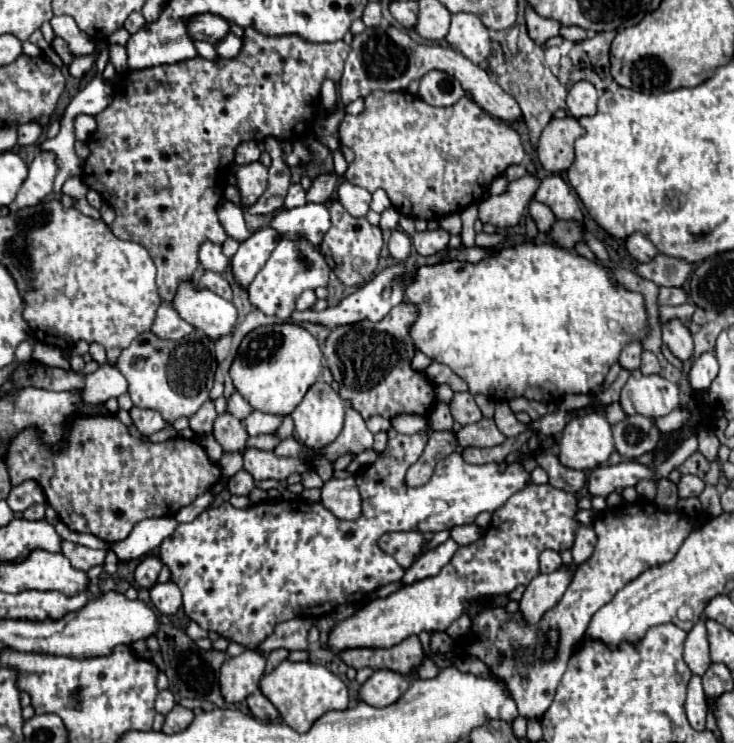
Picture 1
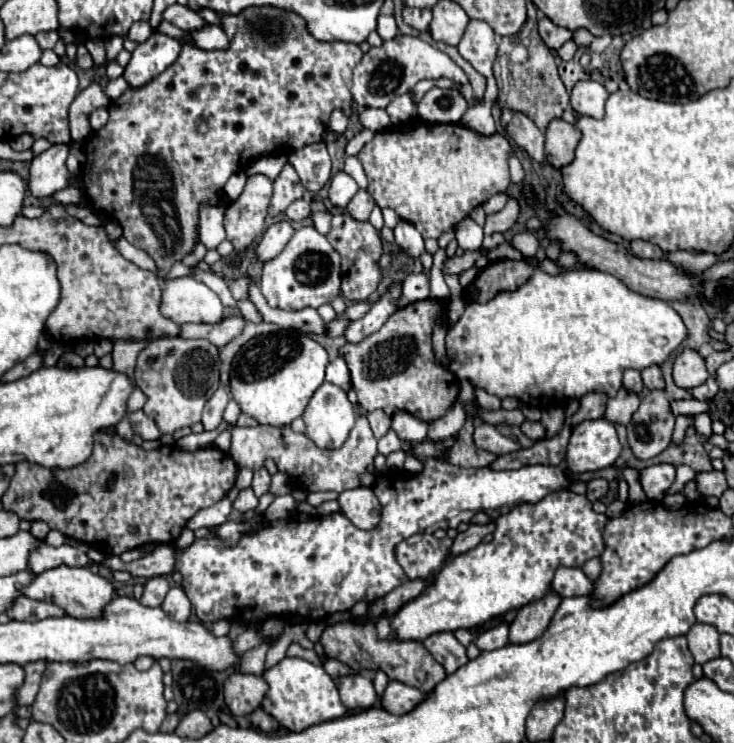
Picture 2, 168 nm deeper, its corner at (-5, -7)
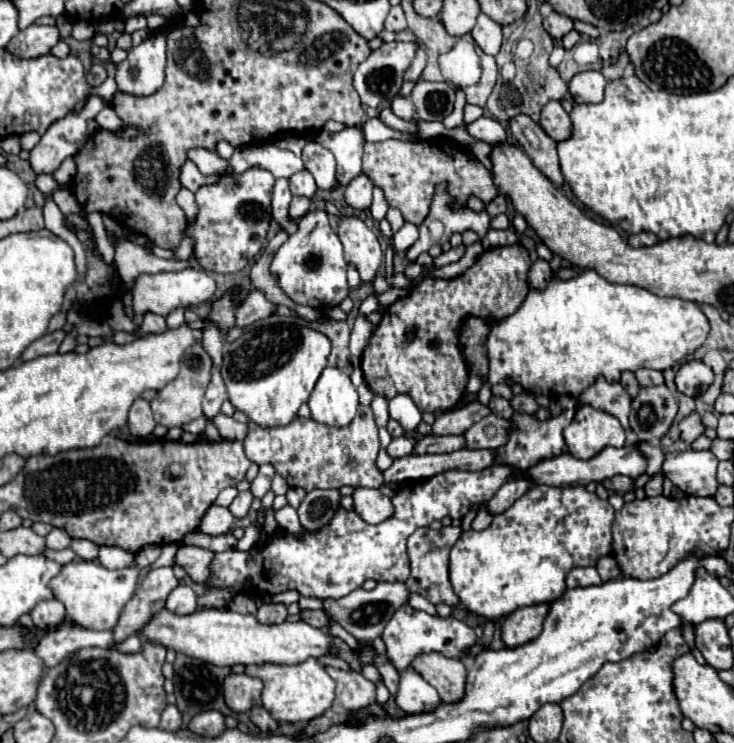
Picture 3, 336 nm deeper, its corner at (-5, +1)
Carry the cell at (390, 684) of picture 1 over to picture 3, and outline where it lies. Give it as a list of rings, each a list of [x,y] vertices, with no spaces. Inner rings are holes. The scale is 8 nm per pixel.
[[[407,668],[401,672],[399,694],[395,696],[395,702],[407,714],[423,714],[435,710],[441,704],[441,698],[421,674],[417,674],[413,668]]]

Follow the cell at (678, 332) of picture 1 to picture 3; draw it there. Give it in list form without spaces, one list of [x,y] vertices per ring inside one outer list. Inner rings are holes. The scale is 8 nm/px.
[[[687,362],[679,368],[675,384],[679,388],[679,392],[697,398],[703,392],[707,392],[707,388],[713,384],[713,370],[709,366],[705,366],[703,362]]]

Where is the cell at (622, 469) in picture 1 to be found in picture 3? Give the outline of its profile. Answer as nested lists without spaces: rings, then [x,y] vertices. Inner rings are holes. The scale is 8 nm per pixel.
[[[687,450],[675,458],[667,458],[663,474],[689,496],[713,496],[717,490],[717,456],[709,450]]]

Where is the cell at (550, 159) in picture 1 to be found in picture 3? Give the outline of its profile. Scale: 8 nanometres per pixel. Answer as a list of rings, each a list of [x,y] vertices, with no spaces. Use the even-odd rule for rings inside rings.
[[[547,102],[547,106],[543,106],[539,124],[555,142],[567,140],[571,136],[571,128],[573,128],[569,114],[563,110],[563,106],[559,102]]]

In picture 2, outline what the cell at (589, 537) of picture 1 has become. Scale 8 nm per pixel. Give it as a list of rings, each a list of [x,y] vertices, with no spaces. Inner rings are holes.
[[[591,558],[591,560],[587,560],[587,562],[581,566],[581,570],[587,574],[587,578],[595,580],[595,578],[599,576],[599,572],[601,572],[601,562],[599,562],[599,558]]]

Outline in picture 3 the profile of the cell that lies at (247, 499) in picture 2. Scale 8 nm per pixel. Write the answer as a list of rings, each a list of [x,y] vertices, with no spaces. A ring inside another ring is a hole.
[[[247,490],[247,492],[239,492],[239,496],[231,502],[229,510],[235,518],[245,518],[249,508],[251,508],[251,500],[253,500],[253,494]]]

